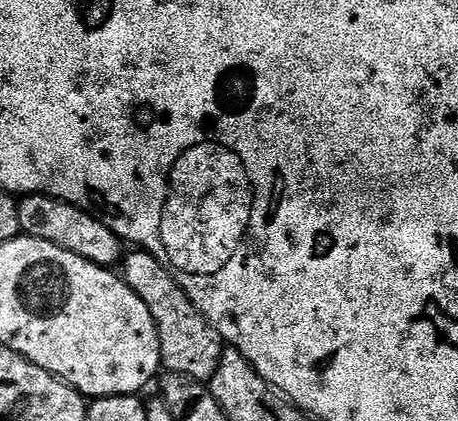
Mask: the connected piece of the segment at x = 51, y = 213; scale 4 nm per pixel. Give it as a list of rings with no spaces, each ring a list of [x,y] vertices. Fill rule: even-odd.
[[[29,194],[18,199],[19,203],[19,228],[28,238],[45,240],[49,244],[57,244],[85,260],[89,260],[98,266],[115,268],[122,263],[125,257],[125,243],[105,225],[102,220],[95,218],[89,212],[77,208],[68,202],[61,202],[58,198],[50,198],[48,194]]]

